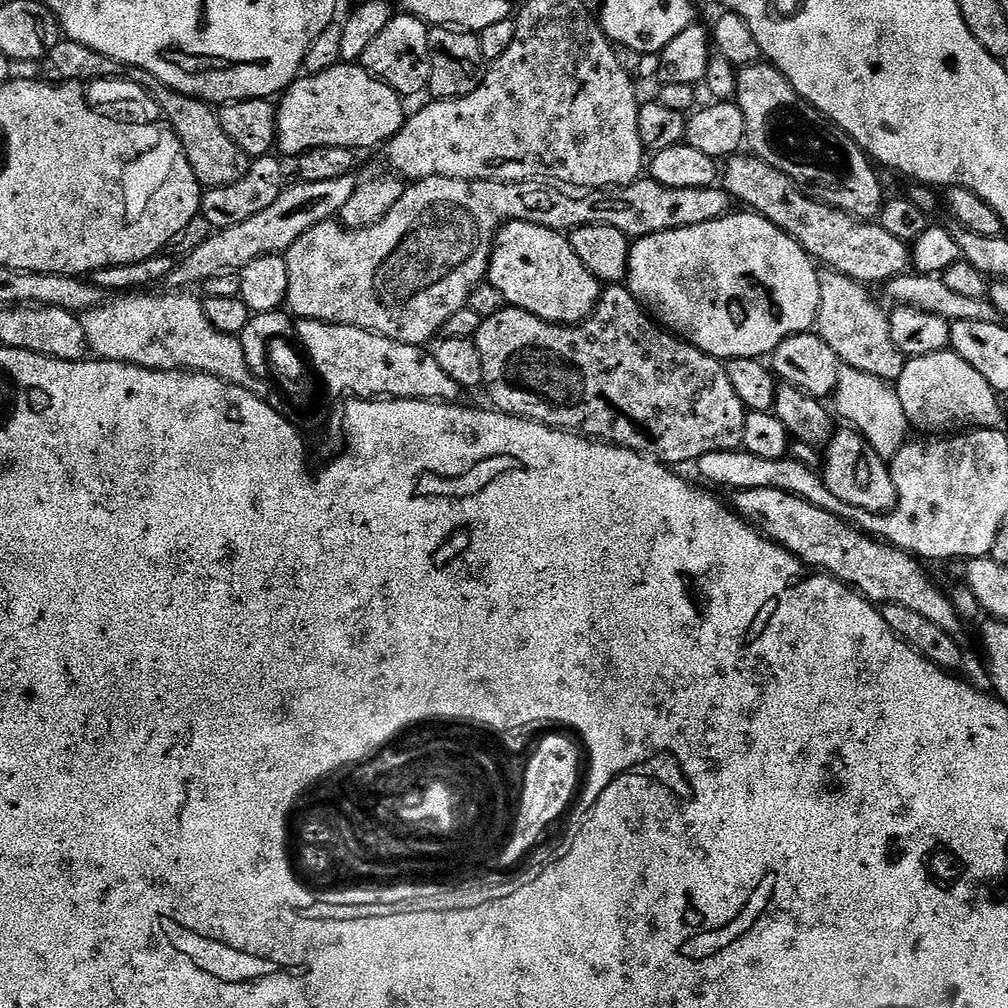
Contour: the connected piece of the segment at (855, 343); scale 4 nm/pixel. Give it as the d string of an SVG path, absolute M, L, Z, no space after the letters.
M824 270L819 282L804 282L804 296L792 304L792 320L784 320L790 327L815 328L819 337L832 348L845 367L870 373L885 382L899 380L906 357L894 344L888 322L889 315L873 300L863 283L840 272Z

